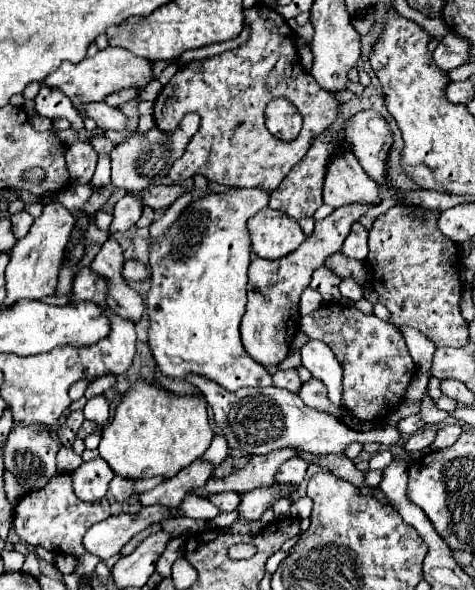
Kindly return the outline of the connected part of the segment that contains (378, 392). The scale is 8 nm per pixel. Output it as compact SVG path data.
M324 304L316 312L300 318L300 330L322 340L336 354L344 368L344 404L360 420L382 420L392 412L406 394L416 374L416 364L406 348L406 340L398 328L380 320L376 314L364 314L358 308L342 304Z

